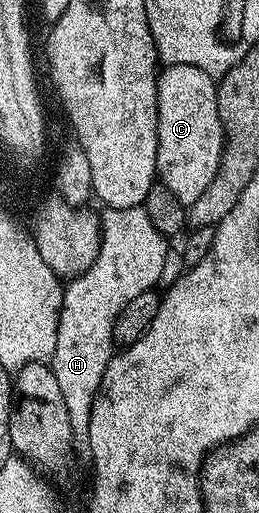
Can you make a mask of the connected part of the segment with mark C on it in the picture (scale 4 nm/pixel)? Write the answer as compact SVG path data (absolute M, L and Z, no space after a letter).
M168 64L157 76L157 179L160 186L171 189L171 193L175 193L175 197L179 197L179 201L183 204L191 205L195 201L199 201L199 196L205 192L207 185L211 185L211 181L215 181L215 173L219 169L219 161L221 160L221 150L224 148L225 132L221 130L221 122L219 121L217 83L214 76L209 75L203 69L195 69L195 65Z

